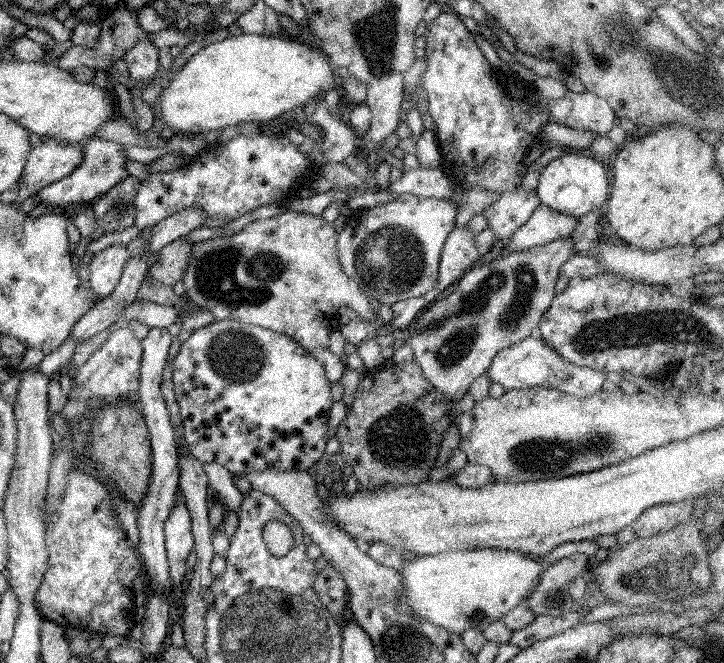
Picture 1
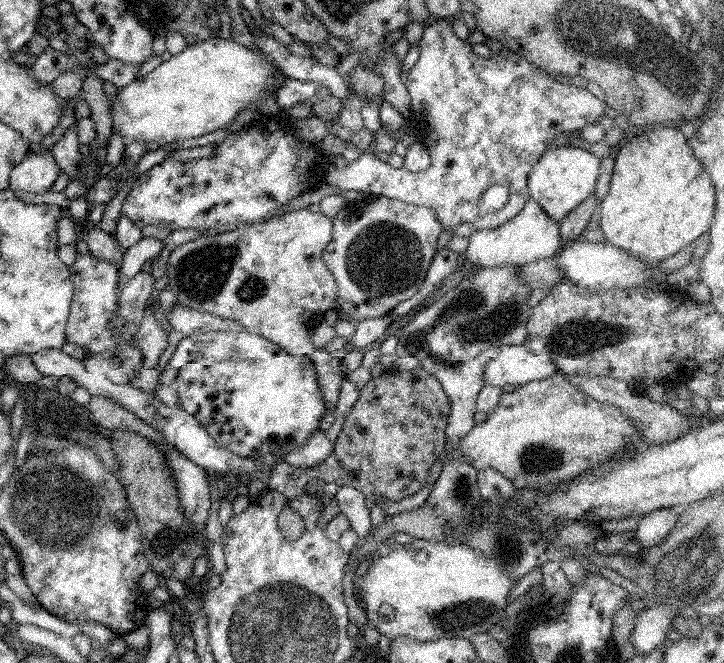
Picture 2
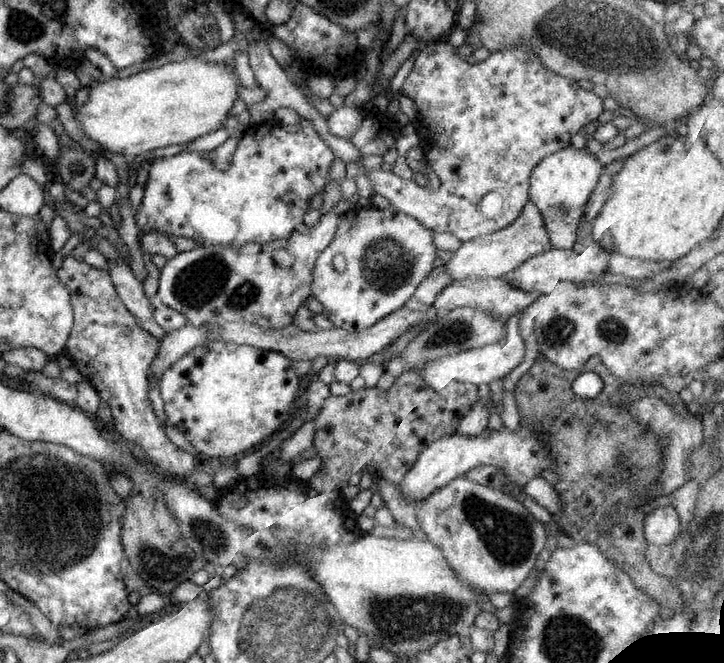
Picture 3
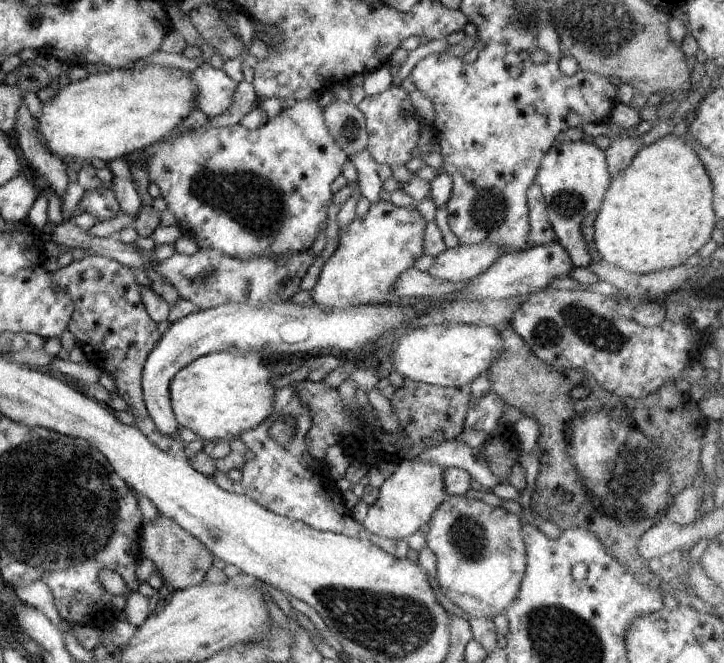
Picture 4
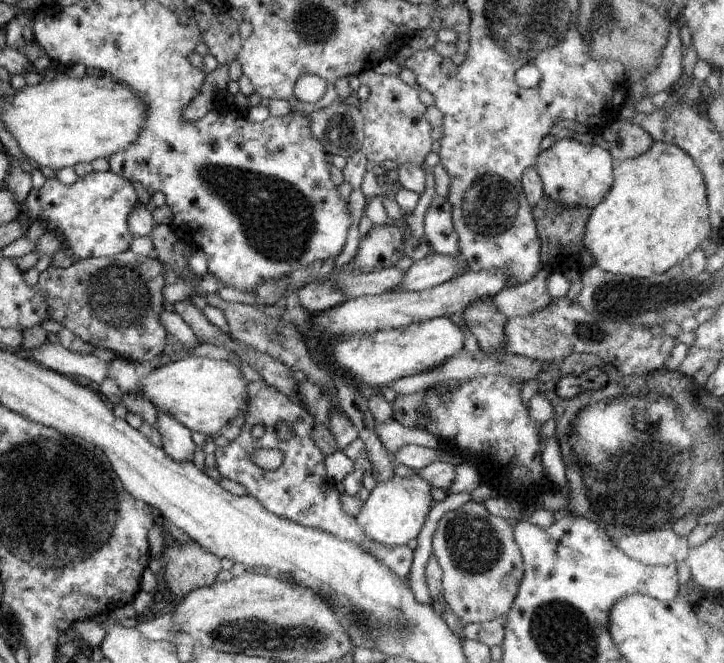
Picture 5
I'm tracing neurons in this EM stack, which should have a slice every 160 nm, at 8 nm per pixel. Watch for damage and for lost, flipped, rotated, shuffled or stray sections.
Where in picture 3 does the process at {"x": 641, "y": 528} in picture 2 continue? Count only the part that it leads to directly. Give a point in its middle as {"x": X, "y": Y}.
{"x": 661, "y": 527}

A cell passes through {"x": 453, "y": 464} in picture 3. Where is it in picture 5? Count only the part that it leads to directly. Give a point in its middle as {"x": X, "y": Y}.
{"x": 395, "y": 513}

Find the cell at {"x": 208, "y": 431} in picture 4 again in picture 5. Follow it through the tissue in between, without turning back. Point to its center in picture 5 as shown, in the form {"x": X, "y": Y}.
{"x": 205, "y": 394}

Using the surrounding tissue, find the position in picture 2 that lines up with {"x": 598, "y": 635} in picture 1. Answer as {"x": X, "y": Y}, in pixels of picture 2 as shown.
{"x": 606, "y": 635}

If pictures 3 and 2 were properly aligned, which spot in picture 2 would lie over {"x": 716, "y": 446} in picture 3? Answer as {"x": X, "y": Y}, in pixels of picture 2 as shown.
{"x": 717, "y": 453}

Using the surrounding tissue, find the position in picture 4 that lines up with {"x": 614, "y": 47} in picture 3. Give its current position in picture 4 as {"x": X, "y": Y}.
{"x": 621, "y": 40}

